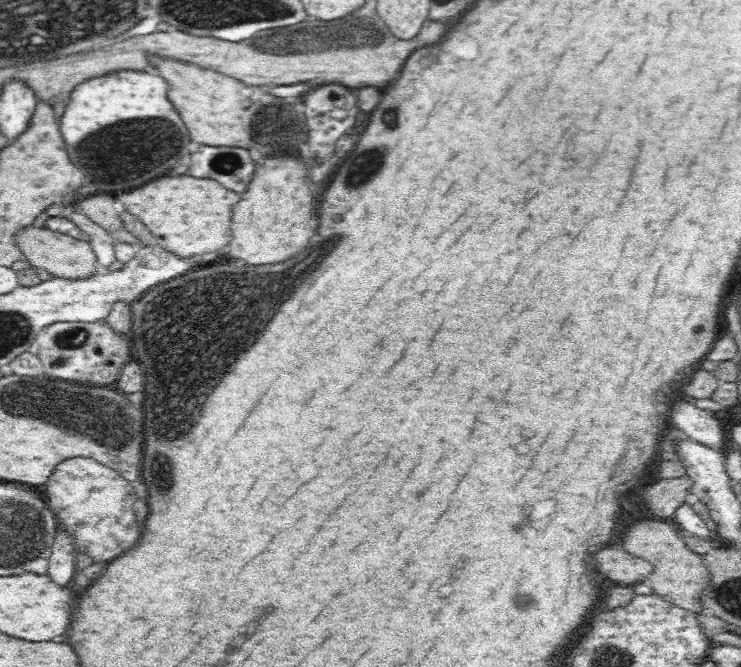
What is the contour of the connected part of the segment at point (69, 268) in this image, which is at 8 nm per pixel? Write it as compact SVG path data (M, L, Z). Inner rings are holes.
M31 225L24 229L17 236L17 246L21 250L22 256L39 270L66 280L86 279L101 272L101 268L97 264L96 253L90 247L89 242L50 231L44 226Z

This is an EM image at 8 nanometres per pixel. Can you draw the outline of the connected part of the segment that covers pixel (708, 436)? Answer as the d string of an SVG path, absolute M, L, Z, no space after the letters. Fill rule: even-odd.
M680 397L673 402L668 417L670 424L682 430L692 442L716 451L723 449L724 428L710 411L699 409Z

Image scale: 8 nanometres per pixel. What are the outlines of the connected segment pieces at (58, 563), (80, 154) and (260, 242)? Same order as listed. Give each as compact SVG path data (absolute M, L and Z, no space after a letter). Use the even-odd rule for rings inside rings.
M55 532L53 545L51 546L50 556L47 557L48 574L52 580L58 580L58 584L66 584L72 580L72 574L77 572L77 566L74 563L76 554L70 536L64 532Z
M122 71L78 84L61 120L60 131L66 150L70 152L70 160L84 172L87 184L94 182L98 193L126 192L144 186L158 174L166 174L170 168L178 166L180 158L190 154L186 126L168 100L168 83L153 72Z
M277 155L264 161L262 166L255 168L254 180L250 182L242 200L234 206L234 220L231 220L232 232L242 232L242 234L232 234L232 242L226 246L226 254L230 258L242 260L244 264L250 266L262 266L262 264L278 264L286 262L290 256L302 252L310 238L316 232L314 222L314 196L306 188L305 184L304 160L301 157Z

